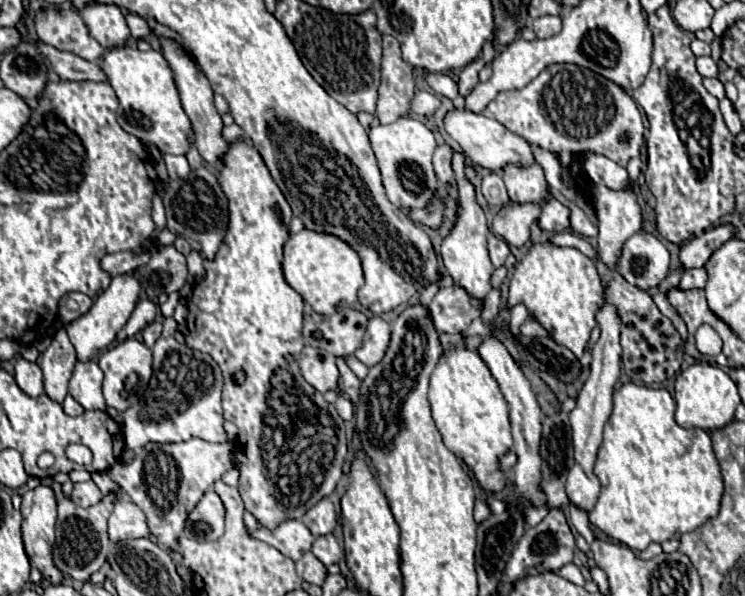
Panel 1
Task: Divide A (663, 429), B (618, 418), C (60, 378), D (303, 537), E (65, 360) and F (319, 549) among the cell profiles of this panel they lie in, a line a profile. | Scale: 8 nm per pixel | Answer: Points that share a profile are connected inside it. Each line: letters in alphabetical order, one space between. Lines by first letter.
A B
C E
D
F

